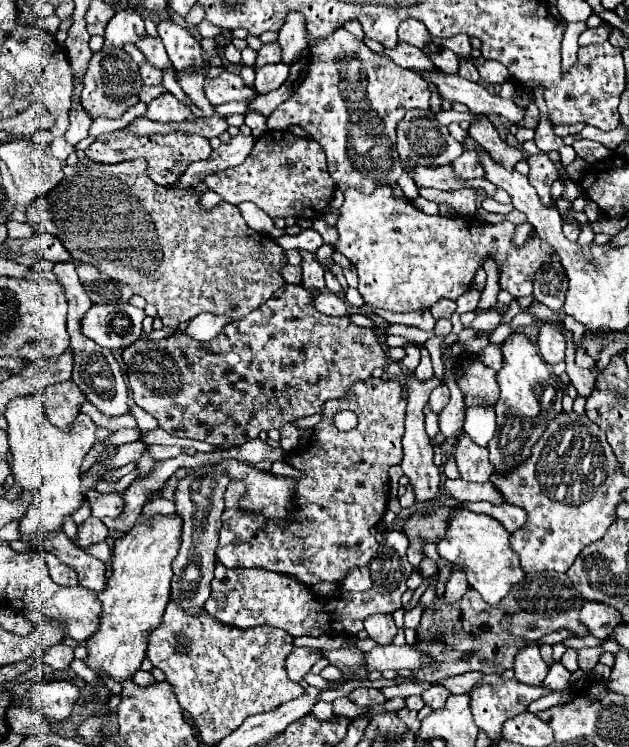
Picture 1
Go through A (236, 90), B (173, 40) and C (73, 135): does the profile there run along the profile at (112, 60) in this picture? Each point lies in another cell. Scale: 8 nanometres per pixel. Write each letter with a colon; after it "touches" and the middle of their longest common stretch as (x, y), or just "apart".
A: apart
B: apart
C: touches (85, 109)

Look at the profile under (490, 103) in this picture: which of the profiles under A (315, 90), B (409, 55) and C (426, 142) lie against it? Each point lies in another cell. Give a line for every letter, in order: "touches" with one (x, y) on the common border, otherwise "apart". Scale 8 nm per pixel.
A: touches (422, 77)
B: touches (426, 69)
C: apart

